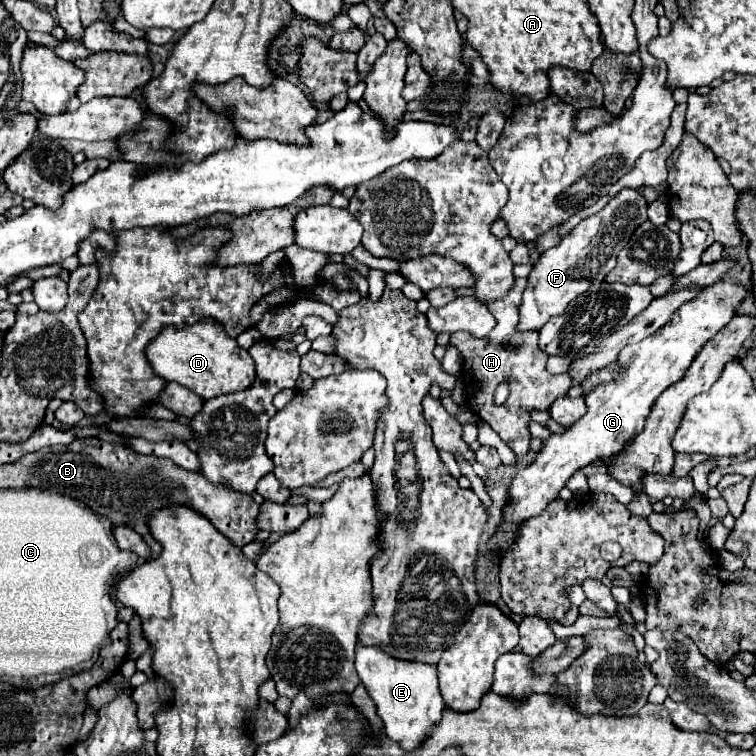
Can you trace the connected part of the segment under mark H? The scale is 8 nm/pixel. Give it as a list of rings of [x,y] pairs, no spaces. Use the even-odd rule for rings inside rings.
[[[517,279],[515,287],[509,291],[509,295],[501,301],[495,301],[489,305],[491,315],[497,319],[495,329],[483,337],[477,339],[471,333],[453,333],[451,343],[459,349],[463,355],[463,387],[467,395],[467,405],[473,415],[483,419],[491,425],[493,431],[499,433],[501,441],[519,457],[523,459],[529,453],[531,443],[531,411],[549,411],[551,403],[559,397],[565,397],[571,389],[571,377],[567,375],[551,375],[545,369],[545,363],[549,355],[539,349],[537,337],[539,333],[517,333],[517,321],[519,321],[519,305],[521,295],[525,291],[527,279]],[[501,383],[509,383],[509,397],[503,405],[495,405],[493,395]]]

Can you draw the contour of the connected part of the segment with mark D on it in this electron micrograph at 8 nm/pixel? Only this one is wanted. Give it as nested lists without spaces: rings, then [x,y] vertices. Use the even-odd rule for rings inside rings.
[[[201,319],[185,329],[177,329],[173,325],[163,327],[159,337],[147,345],[145,355],[155,375],[165,381],[179,383],[203,399],[243,391],[255,379],[255,365],[251,355],[223,331],[223,325],[213,319]]]

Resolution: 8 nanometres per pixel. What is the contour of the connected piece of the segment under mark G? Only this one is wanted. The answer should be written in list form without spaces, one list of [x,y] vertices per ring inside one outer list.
[[[717,281],[715,285],[705,287],[703,293],[699,293],[693,301],[679,307],[677,313],[673,313],[671,321],[663,325],[659,331],[655,331],[651,337],[645,337],[643,341],[621,349],[617,359],[623,367],[621,375],[615,377],[611,383],[599,385],[593,393],[587,393],[587,413],[577,423],[573,423],[563,435],[549,437],[543,443],[533,465],[529,465],[513,477],[511,487],[507,491],[511,503],[505,505],[501,527],[493,539],[495,549],[507,545],[515,537],[521,521],[539,515],[549,501],[557,499],[557,493],[565,487],[565,483],[577,469],[589,465],[591,461],[621,453],[623,447],[627,447],[643,431],[645,419],[655,399],[669,385],[677,383],[685,375],[699,349],[731,321],[731,317],[737,311],[737,305],[743,299],[745,289],[741,285]]]

